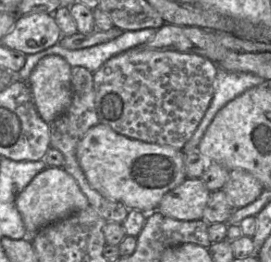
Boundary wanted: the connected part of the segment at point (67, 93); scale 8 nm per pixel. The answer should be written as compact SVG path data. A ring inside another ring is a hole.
M58 55L38 62L30 74L28 85L39 116L48 124L64 114L72 102L72 67Z

